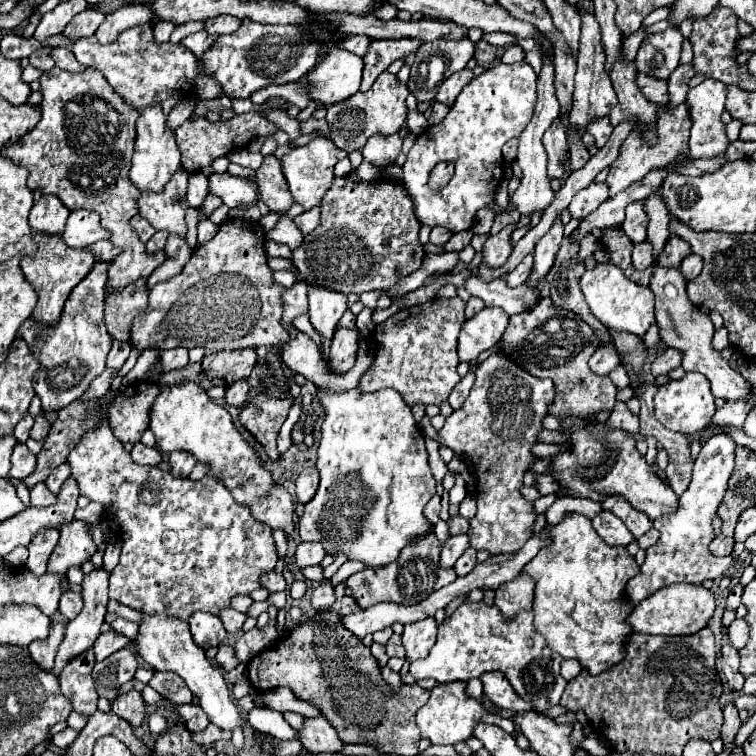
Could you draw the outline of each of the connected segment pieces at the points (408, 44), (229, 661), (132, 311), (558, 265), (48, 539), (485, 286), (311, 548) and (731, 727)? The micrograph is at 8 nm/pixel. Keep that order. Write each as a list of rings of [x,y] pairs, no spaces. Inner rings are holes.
[[[418,38],[406,40],[374,40],[368,54],[364,56],[364,74],[360,90],[366,92],[374,84],[376,76],[382,74],[394,60],[404,60],[408,54],[414,54],[422,42]]]
[[[222,644],[222,646],[218,646],[216,662],[218,662],[226,672],[237,667],[238,664],[242,664],[242,662],[238,660],[236,652],[234,652],[234,646],[230,646],[230,644]]]
[[[146,280],[126,286],[122,292],[106,298],[104,324],[112,338],[120,342],[130,342],[130,326],[136,316],[146,312],[148,290]]]
[[[564,238],[562,250],[558,250],[558,258],[554,262],[554,270],[550,270],[550,274],[546,276],[552,288],[552,302],[558,308],[572,310],[582,318],[586,318],[586,322],[590,322],[594,328],[598,328],[600,334],[604,334],[602,344],[606,344],[610,340],[610,334],[600,324],[600,320],[594,318],[594,314],[590,314],[590,308],[586,306],[586,300],[582,298],[578,286],[578,278],[582,276],[582,270],[586,268],[584,262],[578,260],[578,246],[570,246],[570,242],[566,242]]]
[[[40,530],[34,536],[34,540],[30,542],[30,546],[28,546],[30,556],[28,556],[26,568],[34,576],[46,574],[46,562],[48,562],[48,556],[52,554],[56,542],[58,542],[58,530]]]
[[[472,274],[466,278],[466,290],[470,296],[478,296],[486,302],[486,306],[498,306],[502,308],[508,316],[520,314],[530,310],[536,304],[536,294],[528,290],[526,284],[518,288],[510,288],[504,278],[496,278],[490,282],[484,282],[478,274]]]
[[[302,542],[296,548],[296,566],[298,568],[306,568],[306,566],[318,566],[322,564],[326,552],[322,550],[322,546],[318,546],[318,542]]]
[[[728,702],[724,706],[724,724],[722,724],[722,742],[724,746],[734,744],[734,736],[738,734],[742,726],[742,720],[738,718],[738,708],[734,706],[734,702]]]

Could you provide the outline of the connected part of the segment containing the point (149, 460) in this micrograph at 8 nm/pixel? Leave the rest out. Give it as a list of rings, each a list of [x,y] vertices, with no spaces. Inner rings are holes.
[[[138,442],[132,448],[132,460],[142,466],[156,466],[162,460],[162,454],[158,452],[158,448],[150,448],[150,446],[144,446],[142,442]]]

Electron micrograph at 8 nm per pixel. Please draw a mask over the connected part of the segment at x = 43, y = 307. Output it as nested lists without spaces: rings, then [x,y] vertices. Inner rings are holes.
[[[34,234],[34,240],[38,244],[38,252],[34,258],[22,258],[20,266],[30,284],[36,284],[38,292],[38,304],[36,310],[32,312],[32,320],[42,324],[42,326],[54,326],[58,324],[64,302],[72,288],[88,274],[88,270],[94,266],[94,254],[88,250],[74,250],[64,244],[64,240],[58,238],[46,238],[46,234]]]

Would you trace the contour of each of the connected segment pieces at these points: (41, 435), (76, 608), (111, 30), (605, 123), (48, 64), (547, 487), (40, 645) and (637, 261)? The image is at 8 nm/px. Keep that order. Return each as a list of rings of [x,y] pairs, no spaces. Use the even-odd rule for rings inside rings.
[[[38,414],[38,416],[36,416],[36,424],[32,426],[30,436],[32,436],[34,440],[44,442],[44,438],[48,436],[48,432],[50,432],[50,422],[46,420],[46,416],[44,416],[44,414]]]
[[[74,592],[62,594],[62,598],[60,598],[62,616],[72,620],[72,618],[76,618],[80,614],[80,610],[82,610],[82,596],[80,594],[74,594]]]
[[[128,4],[112,14],[106,14],[106,20],[96,30],[96,38],[102,44],[112,44],[118,40],[118,36],[122,32],[142,26],[142,24],[148,24],[150,20],[152,18],[150,18],[148,4]]]
[[[604,116],[604,118],[598,118],[598,120],[590,122],[586,130],[596,138],[596,146],[598,146],[598,148],[602,148],[602,146],[608,142],[610,134],[612,134],[612,126],[610,126],[608,116]]]
[[[42,48],[42,50],[36,50],[34,54],[30,54],[30,64],[42,72],[54,68],[54,60],[50,58],[50,48]]]
[[[540,474],[536,478],[536,488],[540,490],[540,494],[554,494],[554,492],[560,492],[560,482],[554,478],[554,476],[544,476]]]
[[[54,622],[52,630],[50,630],[50,638],[48,638],[46,642],[32,642],[32,644],[28,646],[32,660],[34,660],[42,670],[46,670],[46,672],[52,670],[52,666],[54,666],[54,656],[56,656],[56,650],[58,650],[60,642],[62,642],[62,636],[64,636],[64,626]]]
[[[648,240],[634,244],[634,250],[632,250],[632,264],[634,264],[638,270],[644,270],[644,268],[652,266],[652,262],[654,262],[652,250],[654,250],[654,248],[650,246]]]

